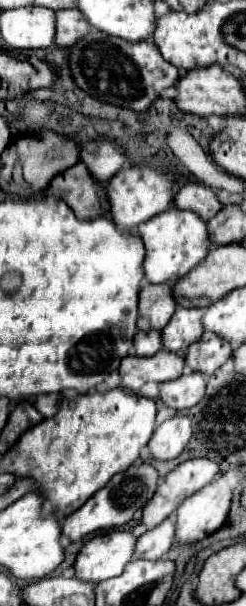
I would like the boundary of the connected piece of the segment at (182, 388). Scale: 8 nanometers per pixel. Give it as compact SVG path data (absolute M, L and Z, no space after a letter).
M184 373L176 381L160 383L160 399L180 411L180 409L190 409L194 407L206 391L206 381L202 373Z

